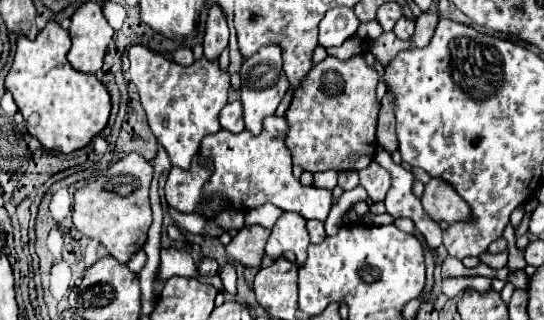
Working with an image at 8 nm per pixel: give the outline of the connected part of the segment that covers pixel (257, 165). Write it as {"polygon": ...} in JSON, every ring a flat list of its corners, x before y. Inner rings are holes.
{"polygon":[[270,116,264,120,264,128,258,136,252,136,246,130,240,134,220,130,216,134,204,136,200,144,200,162,206,164,212,160,214,172,210,180,204,184,204,200,198,204,196,214,204,214,210,196,222,194,234,210,252,210,266,202,272,202,274,206,280,206,284,212,298,212,306,220,326,220,332,206,332,192,318,190,314,186,302,186,300,180,292,176,290,150,284,146,286,132,286,120]]}

